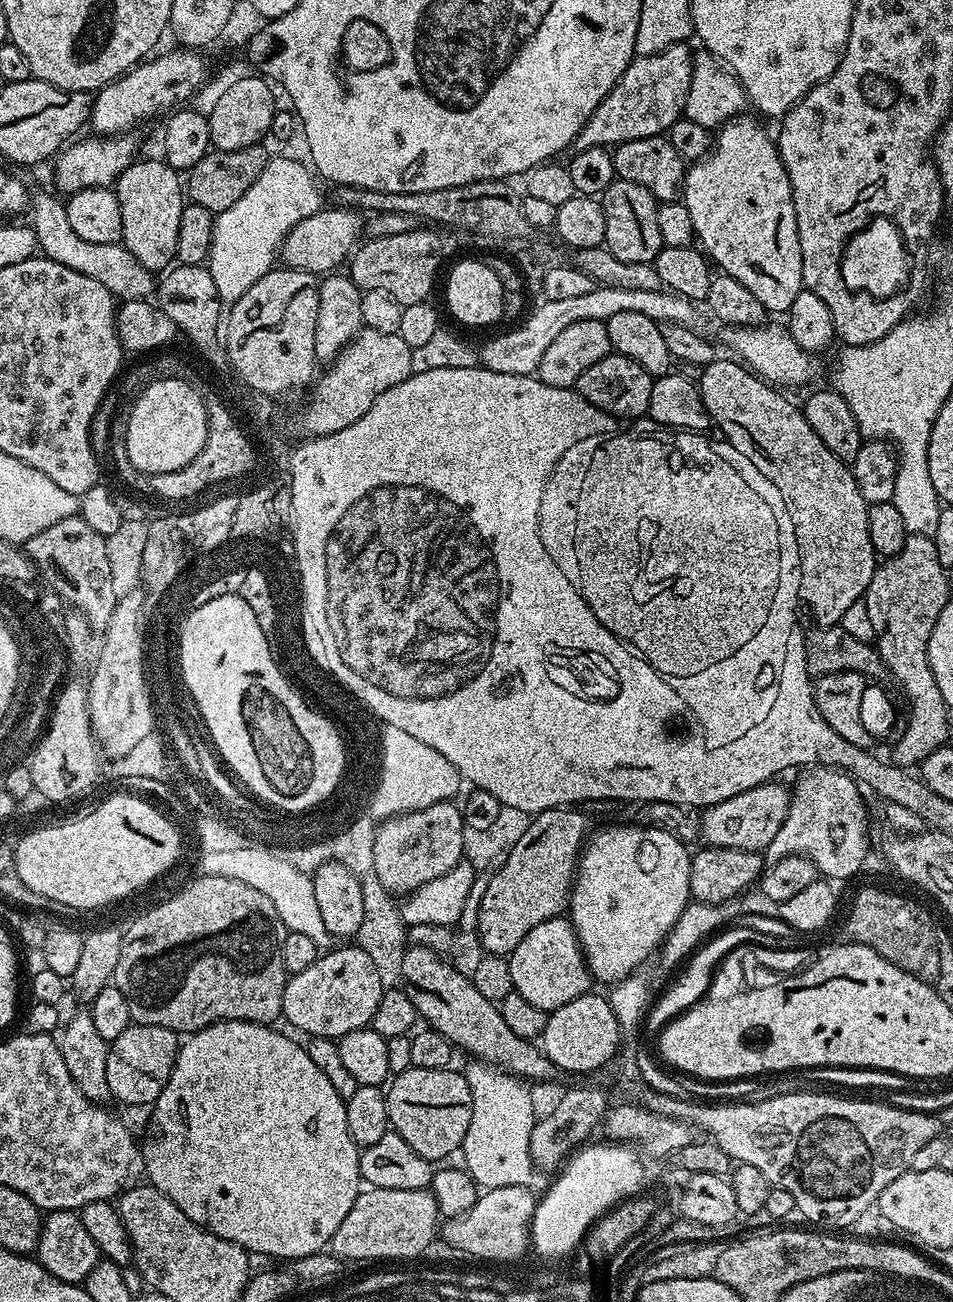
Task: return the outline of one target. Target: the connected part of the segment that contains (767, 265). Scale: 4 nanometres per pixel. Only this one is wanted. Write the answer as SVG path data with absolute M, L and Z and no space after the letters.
M733 117L720 125L714 143L700 160L689 163L684 174L682 203L690 210L690 222L699 247L723 275L734 278L762 302L769 313L787 313L790 302L805 291L802 278L802 246L798 242L798 222L790 190L790 178L780 161L776 141L759 124L759 119Z

